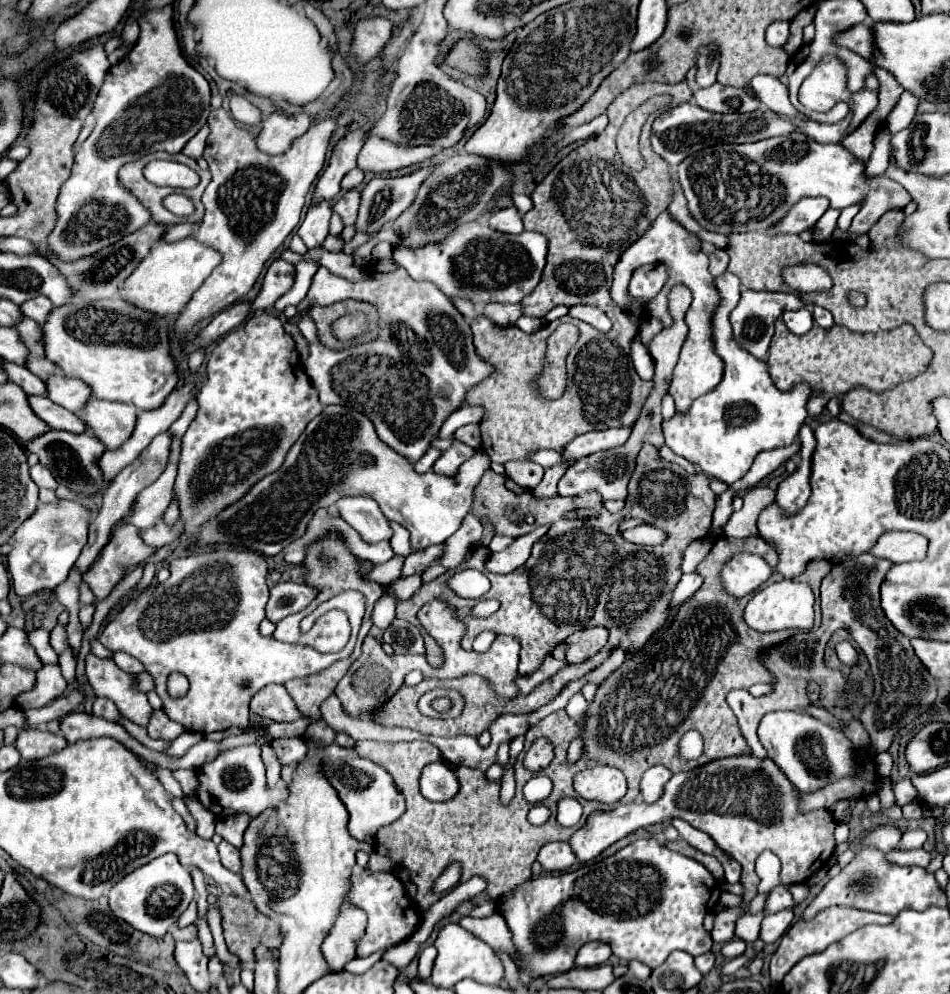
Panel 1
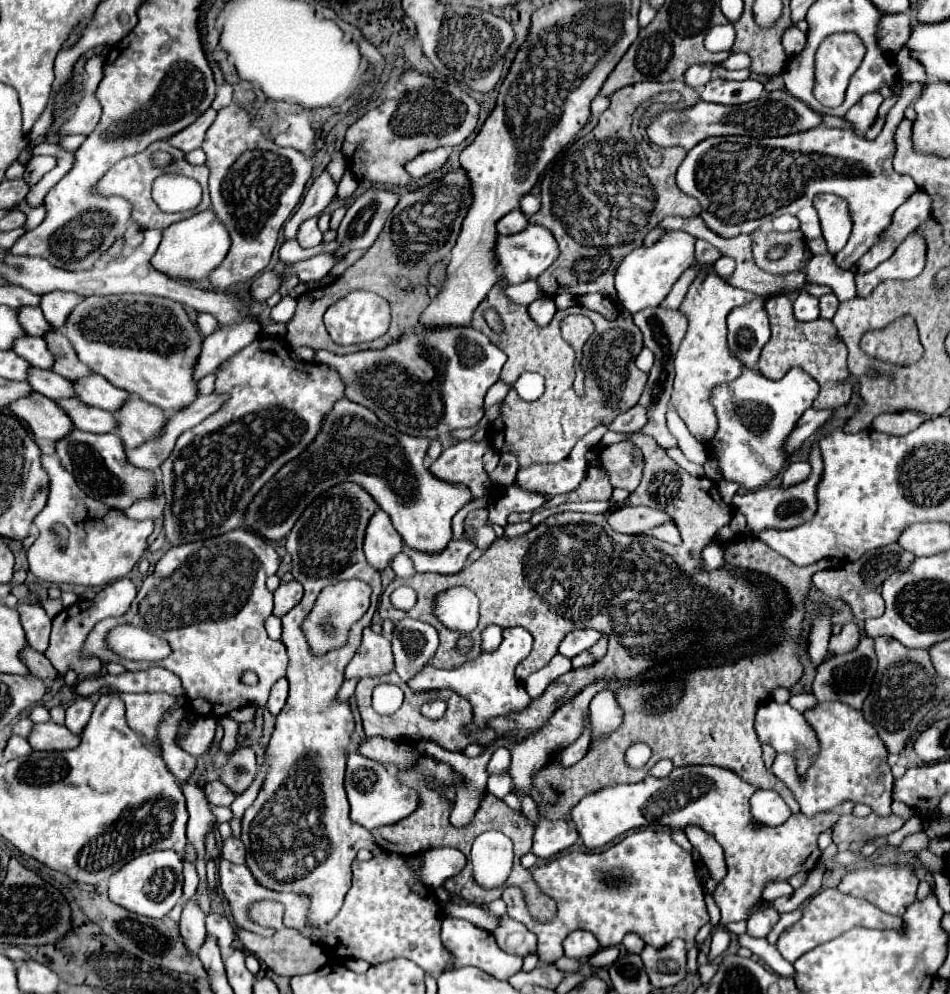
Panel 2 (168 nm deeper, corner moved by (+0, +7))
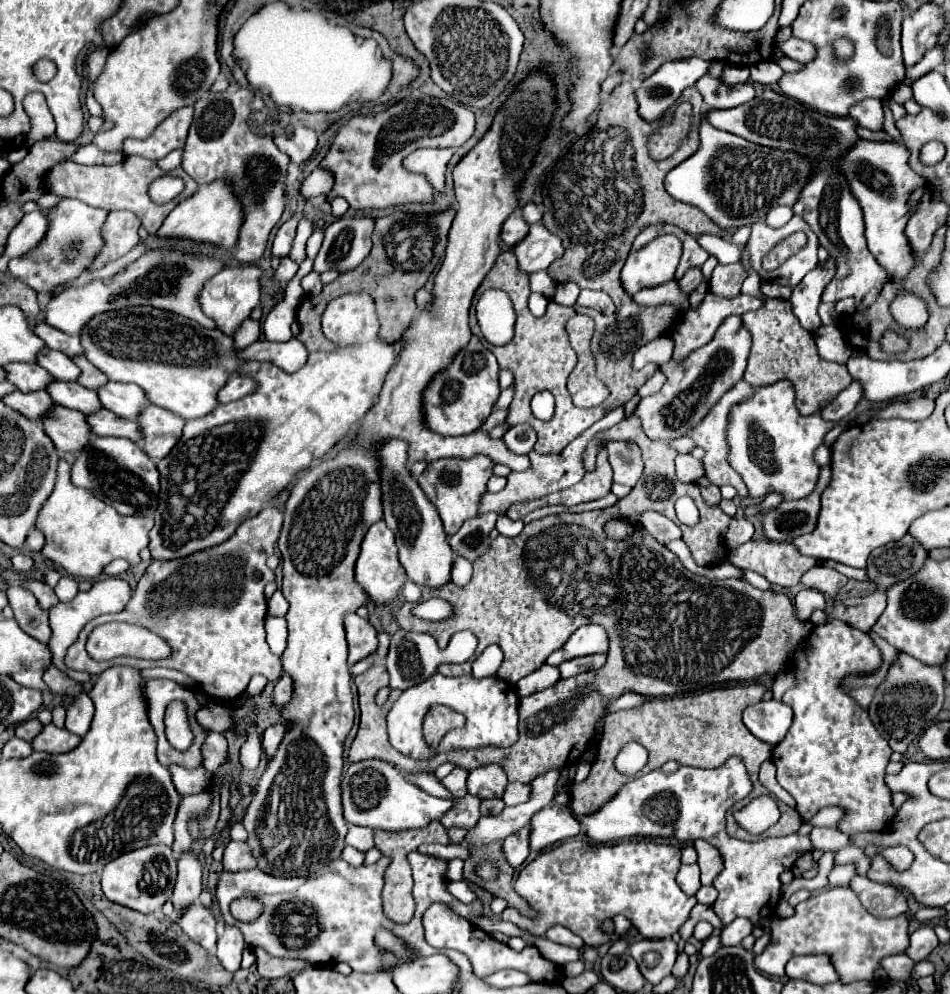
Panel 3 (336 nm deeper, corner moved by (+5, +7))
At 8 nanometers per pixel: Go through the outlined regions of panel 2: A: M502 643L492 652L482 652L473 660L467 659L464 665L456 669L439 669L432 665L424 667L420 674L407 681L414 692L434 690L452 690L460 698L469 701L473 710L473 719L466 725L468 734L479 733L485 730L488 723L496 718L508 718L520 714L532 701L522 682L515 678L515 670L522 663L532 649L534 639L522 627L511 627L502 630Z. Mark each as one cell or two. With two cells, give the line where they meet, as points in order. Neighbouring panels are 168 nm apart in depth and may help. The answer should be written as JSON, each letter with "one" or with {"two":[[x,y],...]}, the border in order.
{"A":"one"}

